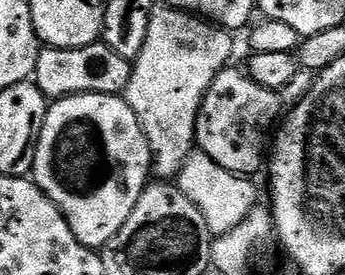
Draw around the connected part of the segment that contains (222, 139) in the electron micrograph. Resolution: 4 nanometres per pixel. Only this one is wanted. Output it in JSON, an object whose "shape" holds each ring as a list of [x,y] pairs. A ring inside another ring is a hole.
{"shape":[[[228,66],[213,78],[213,86],[209,86],[209,94],[205,94],[197,118],[195,143],[198,151],[213,158],[226,172],[251,178],[262,164],[264,167],[273,133],[281,120],[281,96],[273,90],[265,90],[265,86],[257,86],[242,67],[235,67]]]}

